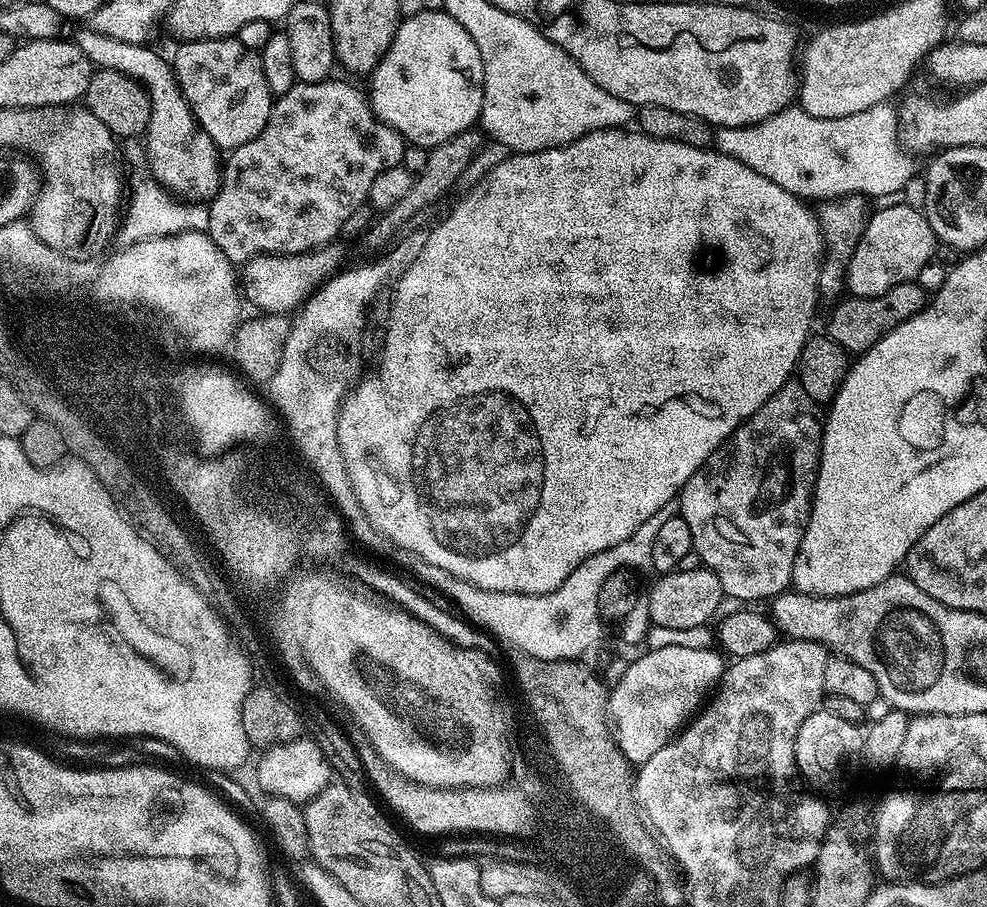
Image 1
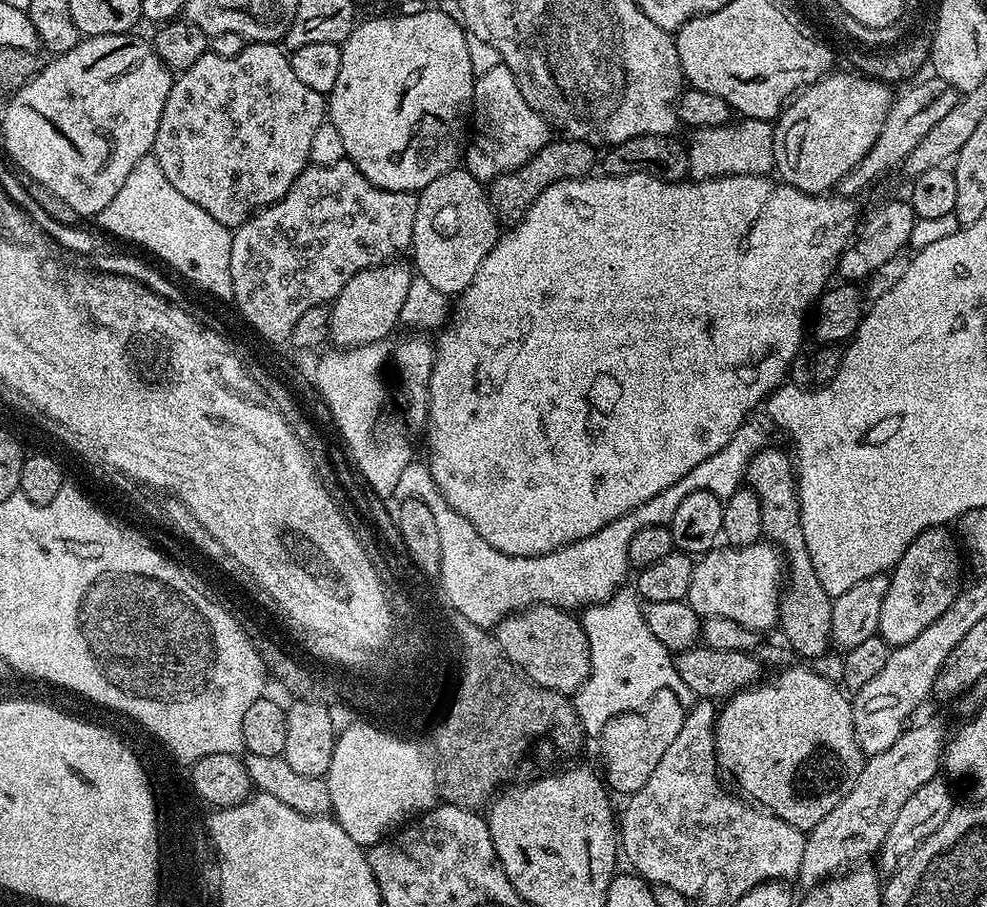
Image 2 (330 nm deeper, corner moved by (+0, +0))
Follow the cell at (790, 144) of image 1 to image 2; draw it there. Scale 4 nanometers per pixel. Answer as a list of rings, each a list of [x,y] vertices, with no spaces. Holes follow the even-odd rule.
[[[737,119],[722,126],[698,128],[691,133],[692,144],[687,145],[688,171],[695,179],[714,176],[767,176],[775,169],[773,125],[767,120]]]

